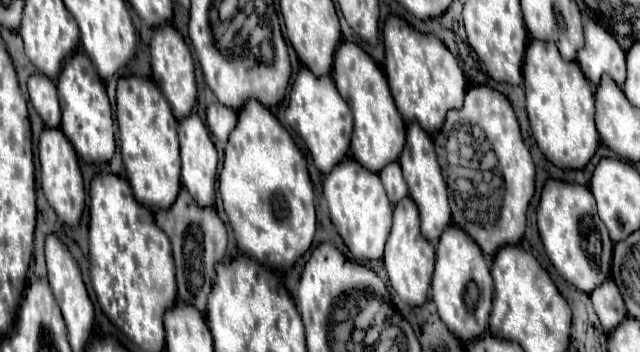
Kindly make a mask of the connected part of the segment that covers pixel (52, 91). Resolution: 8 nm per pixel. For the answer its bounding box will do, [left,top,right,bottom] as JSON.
[28,73,60,127]

